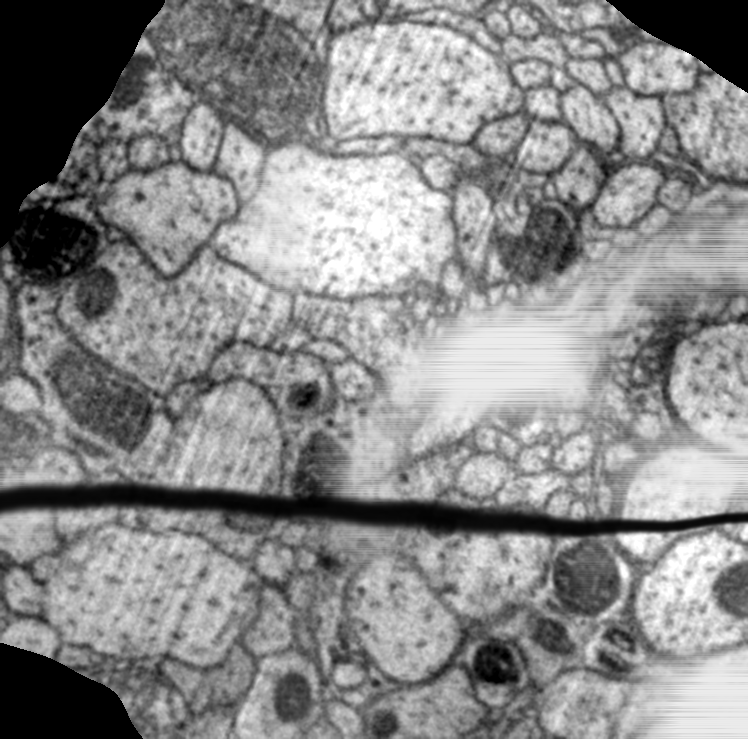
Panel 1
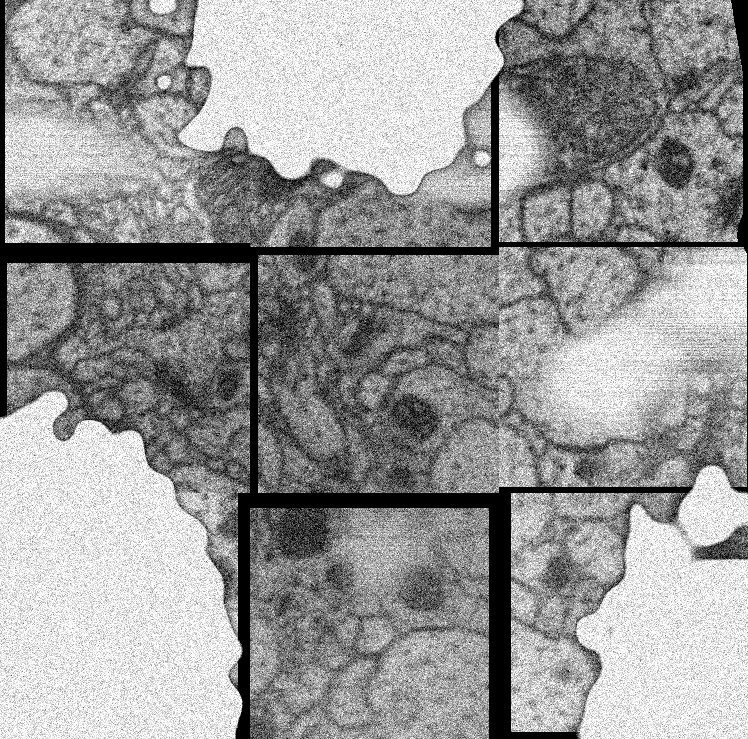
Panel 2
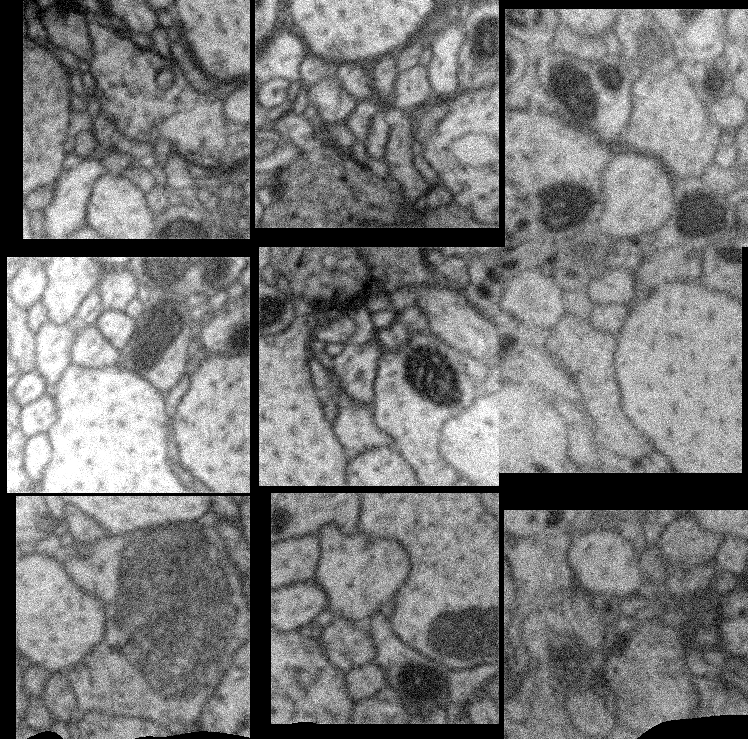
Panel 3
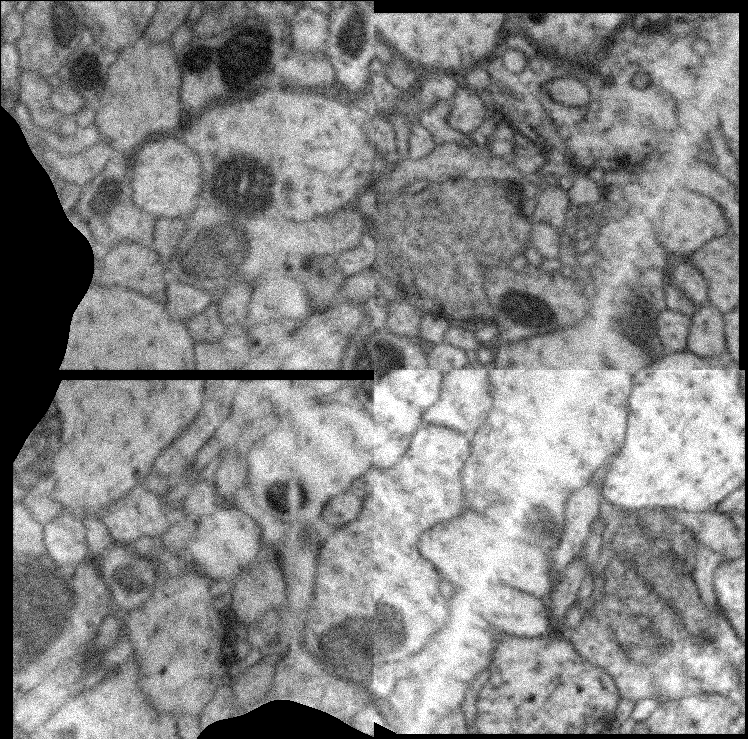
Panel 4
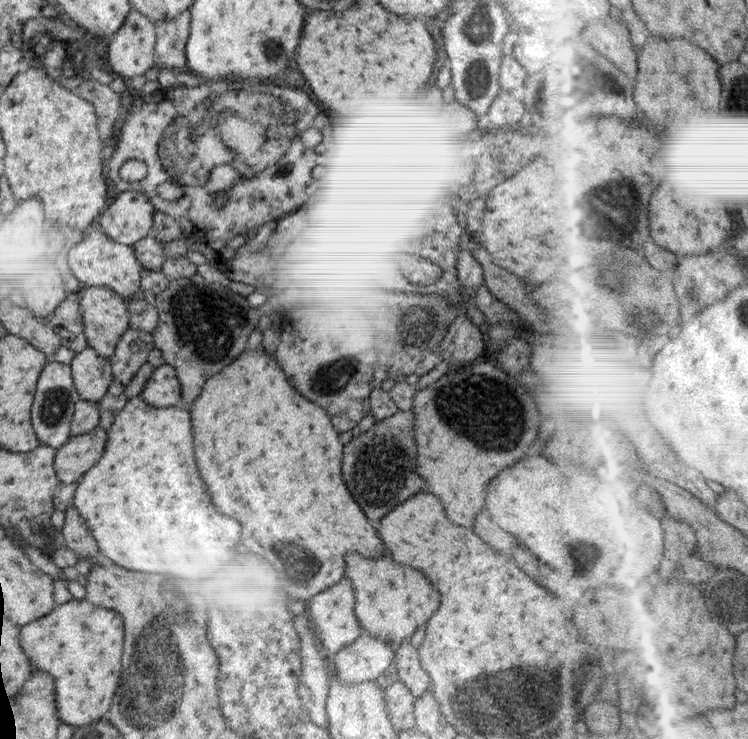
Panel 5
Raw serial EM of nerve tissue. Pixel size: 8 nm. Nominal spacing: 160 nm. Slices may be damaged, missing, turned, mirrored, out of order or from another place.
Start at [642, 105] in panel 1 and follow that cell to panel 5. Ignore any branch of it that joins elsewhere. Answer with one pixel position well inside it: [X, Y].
[129, 220]

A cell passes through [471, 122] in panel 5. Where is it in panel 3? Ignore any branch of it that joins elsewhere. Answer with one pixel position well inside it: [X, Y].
[412, 87]

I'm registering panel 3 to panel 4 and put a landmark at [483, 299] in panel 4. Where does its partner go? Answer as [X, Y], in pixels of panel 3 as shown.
[325, 292]

